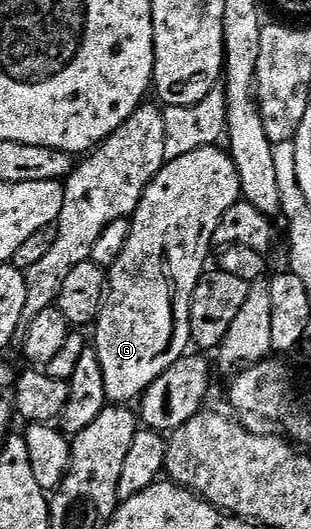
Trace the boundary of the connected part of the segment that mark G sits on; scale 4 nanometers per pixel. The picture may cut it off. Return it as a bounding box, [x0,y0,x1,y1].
[95,145,242,406]

